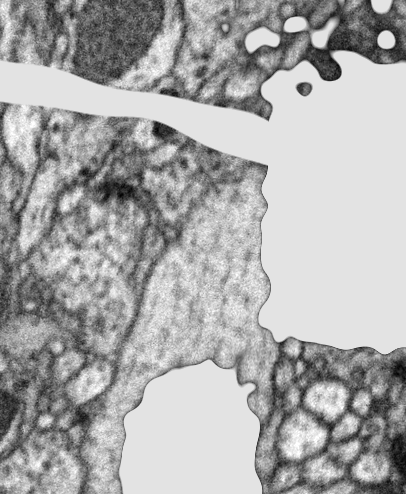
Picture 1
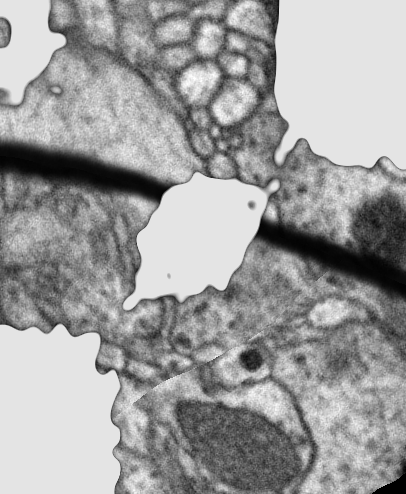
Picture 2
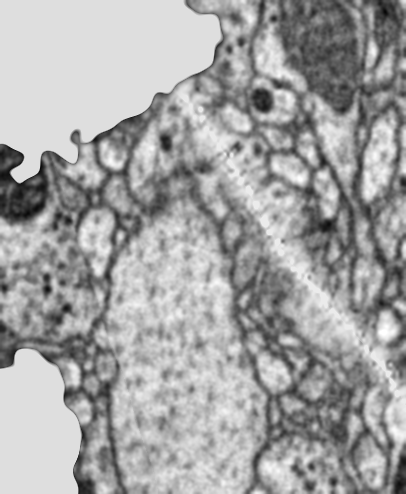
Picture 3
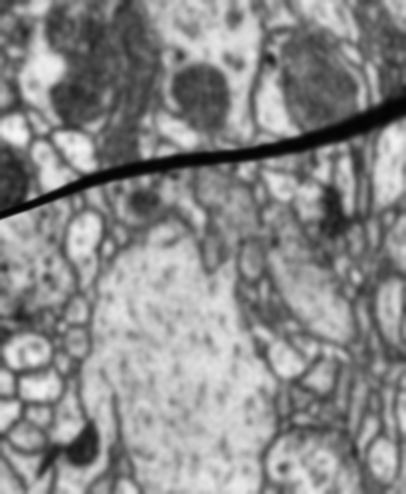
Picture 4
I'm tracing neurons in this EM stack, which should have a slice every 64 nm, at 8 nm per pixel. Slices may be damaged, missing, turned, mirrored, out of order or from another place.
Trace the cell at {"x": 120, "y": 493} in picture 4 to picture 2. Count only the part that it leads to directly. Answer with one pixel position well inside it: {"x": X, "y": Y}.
{"x": 56, "y": 12}

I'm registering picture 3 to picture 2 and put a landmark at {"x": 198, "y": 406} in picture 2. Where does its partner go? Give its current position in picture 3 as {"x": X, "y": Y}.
{"x": 327, "y": 98}

